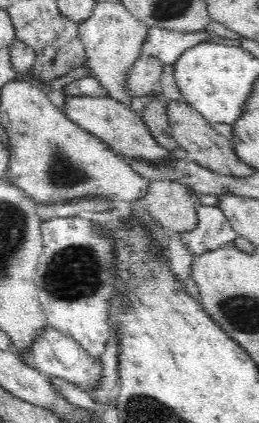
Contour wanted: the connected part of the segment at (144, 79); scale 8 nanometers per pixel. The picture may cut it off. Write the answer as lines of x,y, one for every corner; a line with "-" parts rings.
140,55
127,74
125,89
130,96
146,96
150,94
160,80
163,66
157,58

